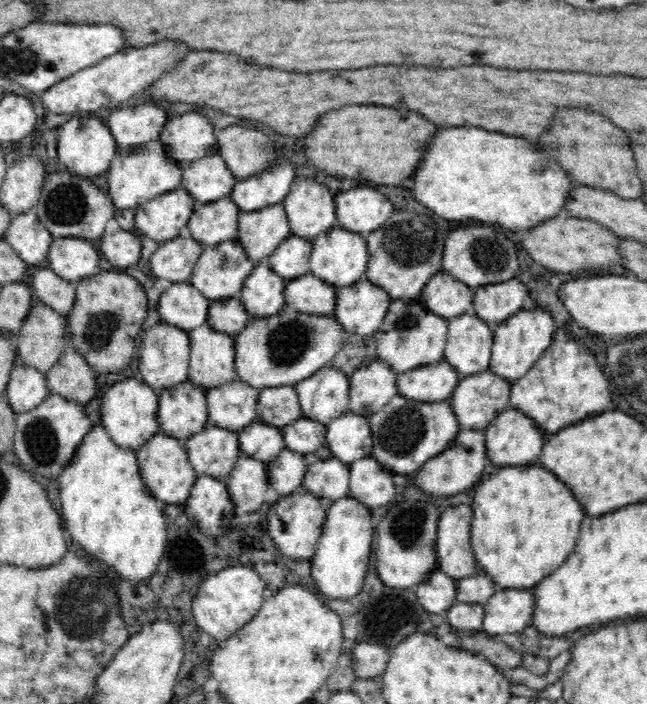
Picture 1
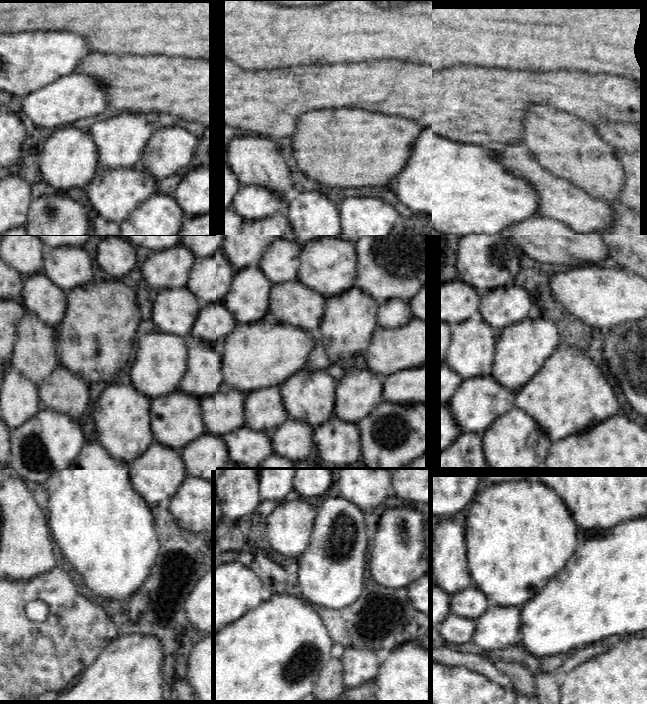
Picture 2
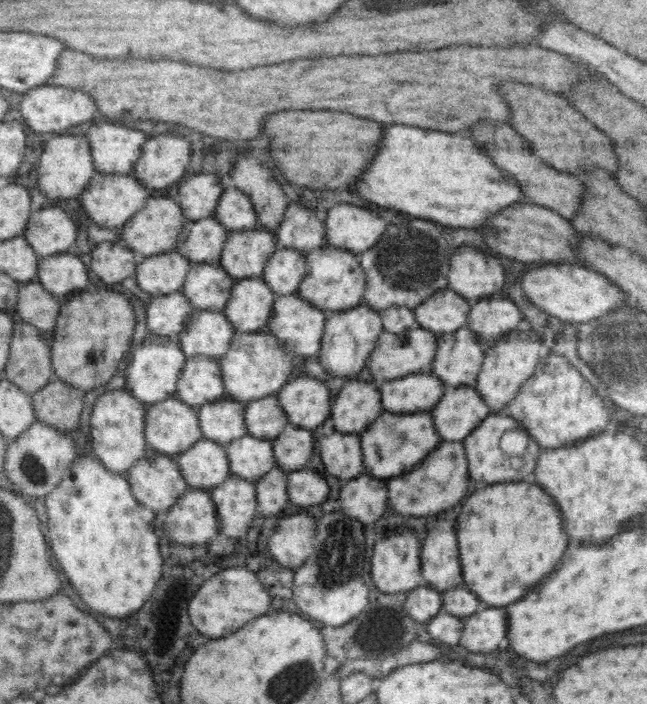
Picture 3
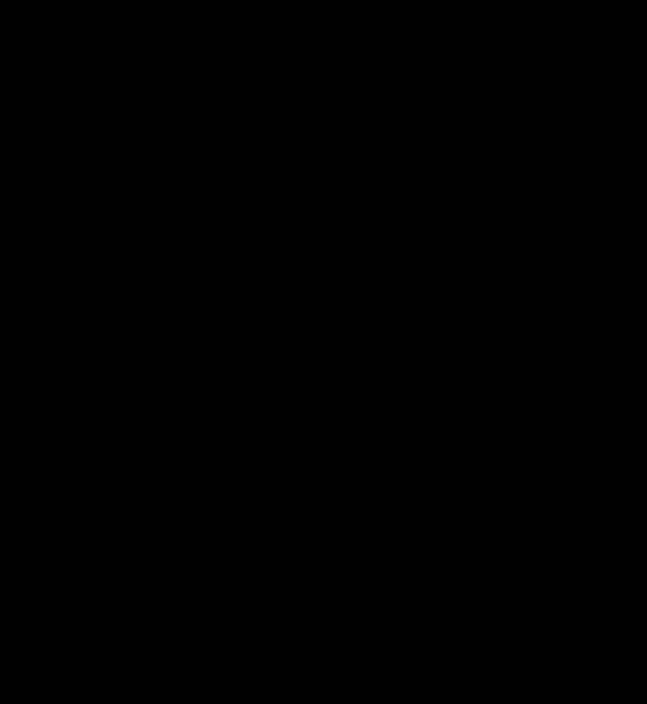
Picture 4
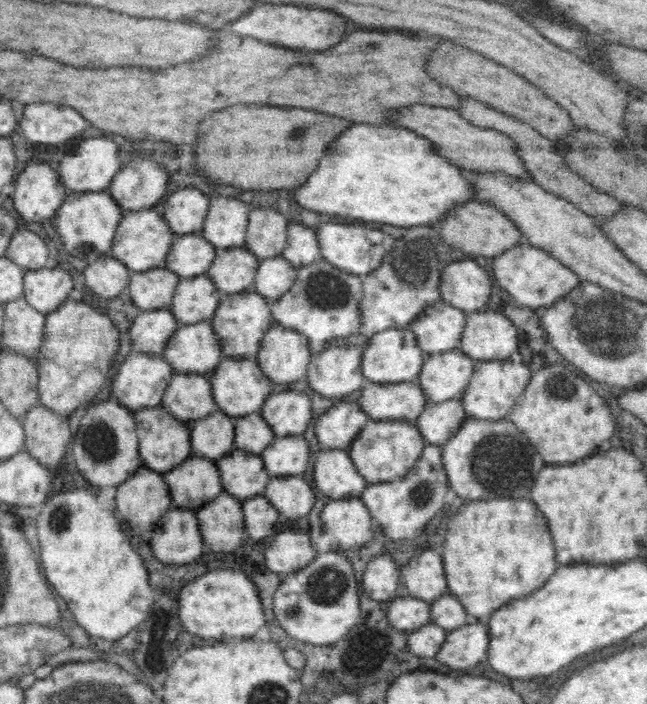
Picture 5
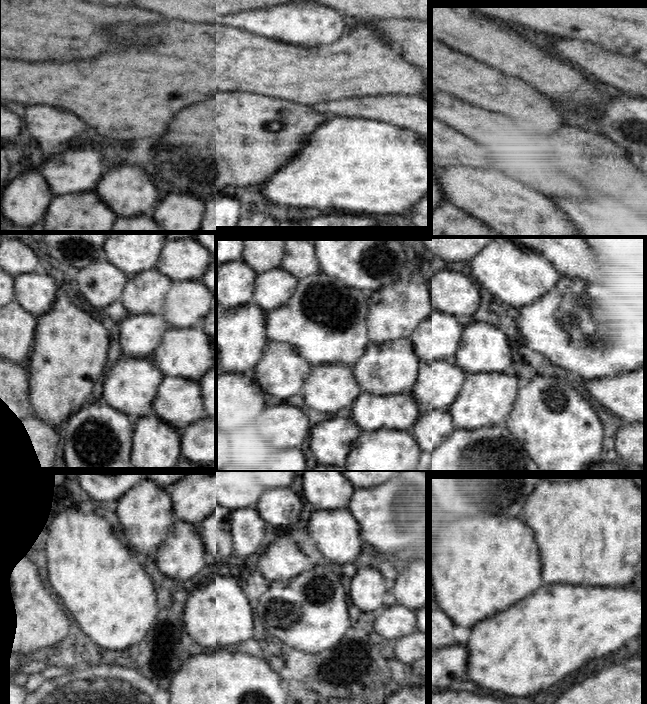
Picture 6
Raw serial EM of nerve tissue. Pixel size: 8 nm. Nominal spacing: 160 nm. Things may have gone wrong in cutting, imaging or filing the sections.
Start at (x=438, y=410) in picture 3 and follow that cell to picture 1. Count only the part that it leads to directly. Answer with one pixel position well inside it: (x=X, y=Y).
(x=479, y=398)

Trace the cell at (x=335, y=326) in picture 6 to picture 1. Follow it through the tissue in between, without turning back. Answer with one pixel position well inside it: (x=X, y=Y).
(x=341, y=258)

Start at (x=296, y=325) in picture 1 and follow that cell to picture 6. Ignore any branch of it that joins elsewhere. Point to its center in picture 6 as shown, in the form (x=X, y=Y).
(x=234, y=401)

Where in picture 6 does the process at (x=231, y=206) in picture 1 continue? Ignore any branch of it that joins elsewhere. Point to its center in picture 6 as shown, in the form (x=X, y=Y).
(x=185, y=260)

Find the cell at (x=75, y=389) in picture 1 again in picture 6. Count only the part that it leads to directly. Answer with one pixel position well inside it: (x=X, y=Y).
(x=38, y=442)

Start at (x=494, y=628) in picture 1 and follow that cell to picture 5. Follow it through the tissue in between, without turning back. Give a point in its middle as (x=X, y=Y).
(x=467, y=645)

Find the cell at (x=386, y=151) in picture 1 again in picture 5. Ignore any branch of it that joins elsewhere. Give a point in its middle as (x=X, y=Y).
(x=244, y=147)

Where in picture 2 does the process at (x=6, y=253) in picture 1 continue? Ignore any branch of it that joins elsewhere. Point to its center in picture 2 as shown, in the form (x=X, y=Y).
(x=5, y=283)

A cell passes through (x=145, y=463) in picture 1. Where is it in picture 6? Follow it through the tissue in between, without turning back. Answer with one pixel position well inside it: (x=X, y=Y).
(x=147, y=513)

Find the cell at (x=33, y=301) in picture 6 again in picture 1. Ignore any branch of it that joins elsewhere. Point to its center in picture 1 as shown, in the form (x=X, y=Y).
(x=75, y=260)

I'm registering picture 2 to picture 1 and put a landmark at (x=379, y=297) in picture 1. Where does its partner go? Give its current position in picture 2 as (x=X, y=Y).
(x=372, y=294)

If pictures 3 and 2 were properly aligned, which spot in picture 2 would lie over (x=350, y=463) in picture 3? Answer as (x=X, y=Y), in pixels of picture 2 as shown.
(x=343, y=460)

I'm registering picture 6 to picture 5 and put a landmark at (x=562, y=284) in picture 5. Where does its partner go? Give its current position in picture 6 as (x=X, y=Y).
(x=557, y=287)

